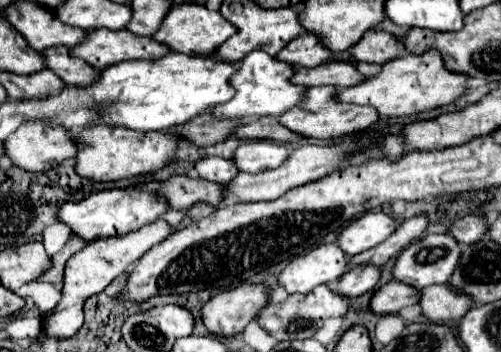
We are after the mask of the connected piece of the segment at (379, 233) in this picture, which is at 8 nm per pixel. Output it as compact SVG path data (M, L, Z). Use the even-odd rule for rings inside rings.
M368 211L342 231L342 235L338 237L338 245L350 257L358 255L388 239L396 231L398 223L398 217L386 215L384 211Z

